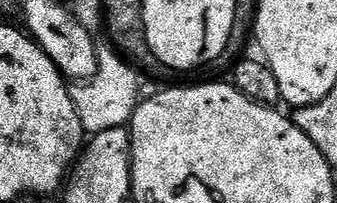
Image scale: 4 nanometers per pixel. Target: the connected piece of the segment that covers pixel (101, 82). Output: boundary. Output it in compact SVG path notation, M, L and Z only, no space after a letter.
M101 50L100 64L94 77L73 82L68 89L74 101L74 109L78 109L78 117L89 136L106 133L106 129L128 127L132 122L132 114L142 99L140 83L136 80L137 68L121 58L115 50L112 51Z

